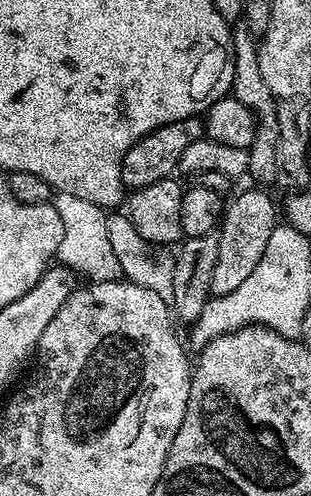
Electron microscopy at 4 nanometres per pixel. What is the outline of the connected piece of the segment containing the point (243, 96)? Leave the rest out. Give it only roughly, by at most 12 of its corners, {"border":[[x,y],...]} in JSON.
{"border":[[233,30],[232,98],[257,119],[250,180],[269,185],[281,168],[275,99],[259,70],[258,44]]}

